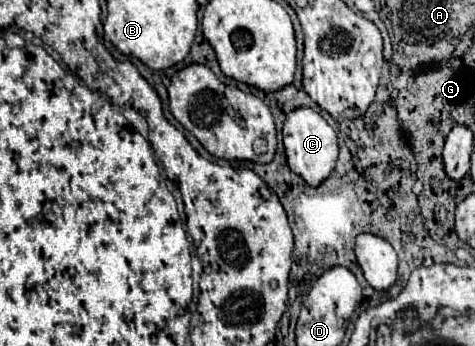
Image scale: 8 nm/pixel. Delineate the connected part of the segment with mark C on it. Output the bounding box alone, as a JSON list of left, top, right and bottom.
[284,107,338,187]

